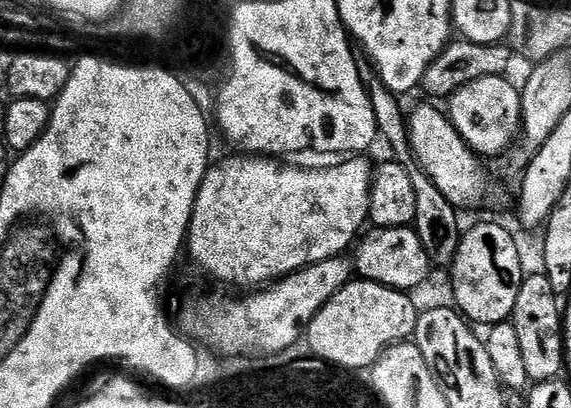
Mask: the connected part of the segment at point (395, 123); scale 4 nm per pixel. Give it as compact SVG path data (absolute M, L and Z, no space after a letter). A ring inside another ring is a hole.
M362 56L357 59L357 72L367 86L373 113L376 114L379 135L383 138L383 141L386 140L388 142L392 148L395 163L404 166L405 170L408 171L408 176L412 179L412 186L415 187L416 218L413 223L415 232L430 258L431 265L437 269L438 267L449 269L453 267L455 256L459 252L459 244L463 237L462 229L460 230L458 222L458 210L440 194L440 190L436 189L435 184L428 179L426 172L419 166L410 146L409 125L405 111L403 110L402 112L397 101L399 99L384 86L374 70L373 64L367 57Z

